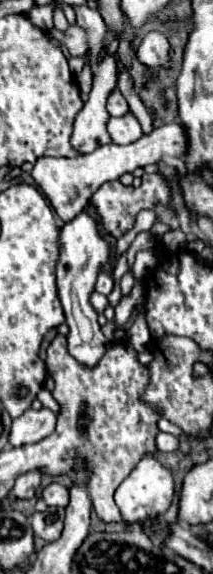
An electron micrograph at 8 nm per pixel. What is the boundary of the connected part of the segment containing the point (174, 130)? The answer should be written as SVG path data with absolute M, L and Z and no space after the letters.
M179 123L161 125L153 129L149 135L143 135L141 139L129 143L129 145L101 145L89 155L81 155L75 159L63 159L63 157L41 157L37 159L31 175L39 189L47 195L53 209L63 221L73 219L77 211L83 211L91 199L91 195L107 181L119 179L123 173L133 173L139 167L157 163L163 155L183 157L185 155L185 129Z

